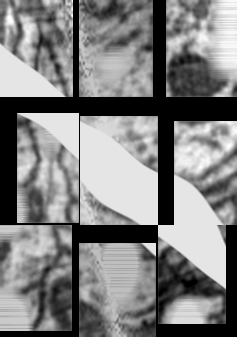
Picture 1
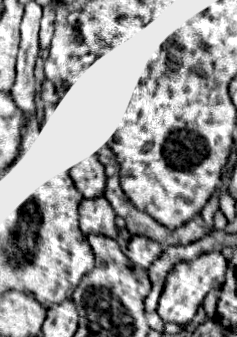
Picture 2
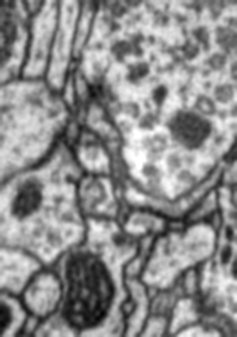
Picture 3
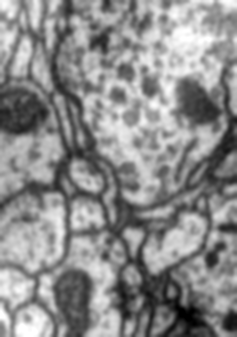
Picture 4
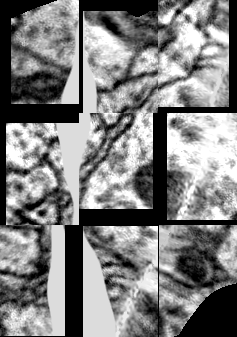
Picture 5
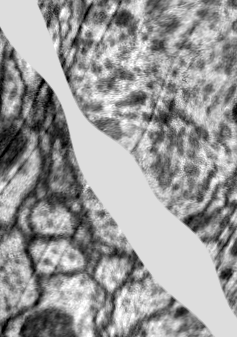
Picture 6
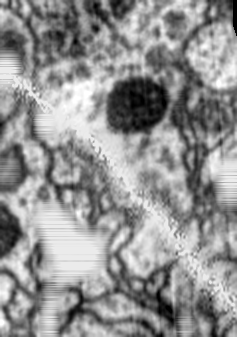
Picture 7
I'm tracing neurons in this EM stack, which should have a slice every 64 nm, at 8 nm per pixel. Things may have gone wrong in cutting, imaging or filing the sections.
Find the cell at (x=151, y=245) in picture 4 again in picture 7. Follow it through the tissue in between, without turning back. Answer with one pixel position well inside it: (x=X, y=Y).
(x=152, y=248)

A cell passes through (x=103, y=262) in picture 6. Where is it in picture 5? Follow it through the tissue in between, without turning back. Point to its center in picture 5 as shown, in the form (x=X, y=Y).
(x=45, y=214)

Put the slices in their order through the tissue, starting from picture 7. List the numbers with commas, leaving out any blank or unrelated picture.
7, 5, 1, 2, 3, 6, 4

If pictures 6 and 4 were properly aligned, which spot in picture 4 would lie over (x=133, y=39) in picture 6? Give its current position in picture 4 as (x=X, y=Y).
(x=126, y=7)

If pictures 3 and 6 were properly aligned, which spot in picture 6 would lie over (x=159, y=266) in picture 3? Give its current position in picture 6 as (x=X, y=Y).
(x=121, y=319)

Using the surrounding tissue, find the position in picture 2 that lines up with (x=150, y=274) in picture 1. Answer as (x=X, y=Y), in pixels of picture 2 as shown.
(x=186, y=283)

